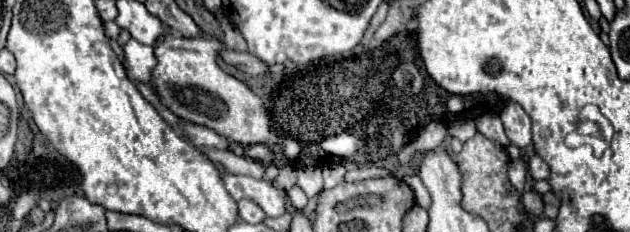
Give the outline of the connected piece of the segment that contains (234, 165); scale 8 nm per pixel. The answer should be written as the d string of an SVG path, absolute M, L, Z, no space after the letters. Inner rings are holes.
M206 150L208 158L212 162L220 162L224 166L224 172L230 174L246 174L256 180L264 178L264 164L246 156L236 156L234 152L222 152L222 150Z

